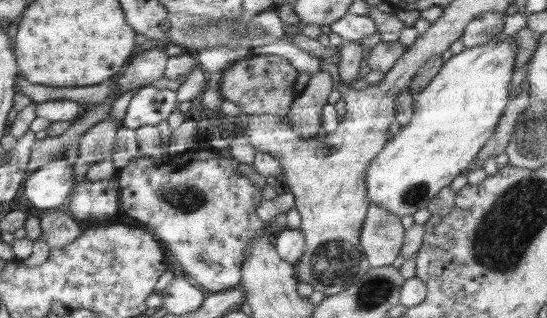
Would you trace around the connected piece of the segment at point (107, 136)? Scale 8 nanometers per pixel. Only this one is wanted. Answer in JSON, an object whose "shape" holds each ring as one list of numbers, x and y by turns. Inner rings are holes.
{"shape":[[108,116,101,122,94,124,85,134,80,136,80,153,73,165,76,186,83,182,84,174,88,172,91,164,95,164,112,155,116,132,121,126,123,126,122,120,116,121]]}

